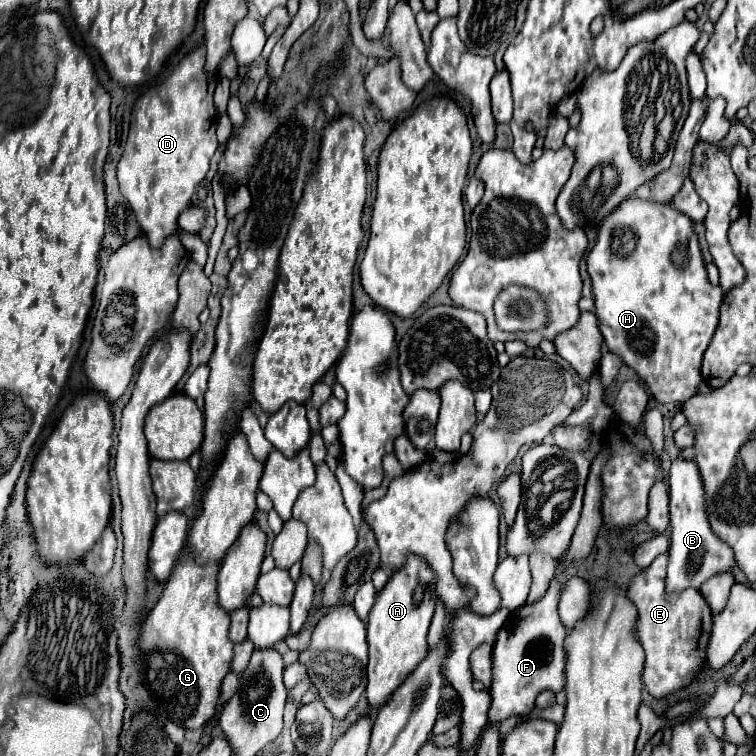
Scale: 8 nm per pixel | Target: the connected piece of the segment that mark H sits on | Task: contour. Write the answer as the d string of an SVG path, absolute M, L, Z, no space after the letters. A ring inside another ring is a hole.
M629 197L625 199L599 227L599 237L597 237L597 243L593 247L593 251L589 253L587 257L587 271L591 275L591 281L593 281L593 297L595 297L595 315L599 319L599 329L601 329L601 335L605 339L605 345L611 353L619 355L623 359L625 365L629 365L631 369L635 369L635 373L647 383L651 395L659 401L659 403L683 403L687 401L693 393L695 393L695 387L703 381L701 377L701 359L703 359L703 353L705 349L709 347L711 343L711 337L717 329L717 323L719 323L719 305L723 301L723 291L721 287L713 287L707 279L707 271L705 271L705 265L703 265L703 257L701 257L701 251L699 251L699 241L697 241L697 235L693 231L693 221L687 219L687 215L679 213L673 209L673 205L661 205L661 203L653 203L653 201L643 201L643 199L637 199L637 197Z

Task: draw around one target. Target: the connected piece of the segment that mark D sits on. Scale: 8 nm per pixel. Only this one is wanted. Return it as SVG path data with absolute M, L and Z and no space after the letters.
M199 45L195 51L189 51L161 81L159 87L153 87L149 89L141 99L137 99L135 107L133 107L133 113L131 113L131 127L129 127L129 135L127 135L127 141L125 141L125 149L123 149L123 155L121 155L121 161L117 165L117 181L119 181L119 189L121 193L125 195L125 199L131 203L133 207L133 213L137 215L137 221L143 229L143 233L147 235L149 239L149 245L153 247L161 247L163 239L171 233L177 231L177 217L181 215L181 211L185 211L189 207L189 199L191 195L197 191L199 183L203 181L207 169L209 169L209 161L211 157L215 155L219 143L217 143L217 137L215 137L215 125L217 125L217 111L215 111L215 105L213 105L213 83L209 81L209 75L205 73L205 47Z

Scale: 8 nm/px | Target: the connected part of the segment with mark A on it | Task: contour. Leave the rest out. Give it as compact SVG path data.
M411 555L401 571L409 583L389 583L379 593L369 611L367 619L367 643L369 643L369 665L367 665L367 699L371 707L381 707L389 695L405 681L405 677L417 667L427 655L427 629L437 607L435 575L429 565L417 555Z

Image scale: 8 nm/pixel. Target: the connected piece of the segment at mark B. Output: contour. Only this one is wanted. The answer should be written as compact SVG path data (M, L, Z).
M677 457L669 469L669 511L671 511L671 549L667 567L667 589L679 593L687 587L701 587L709 577L731 571L733 551L711 529L705 513L705 493L695 461Z

